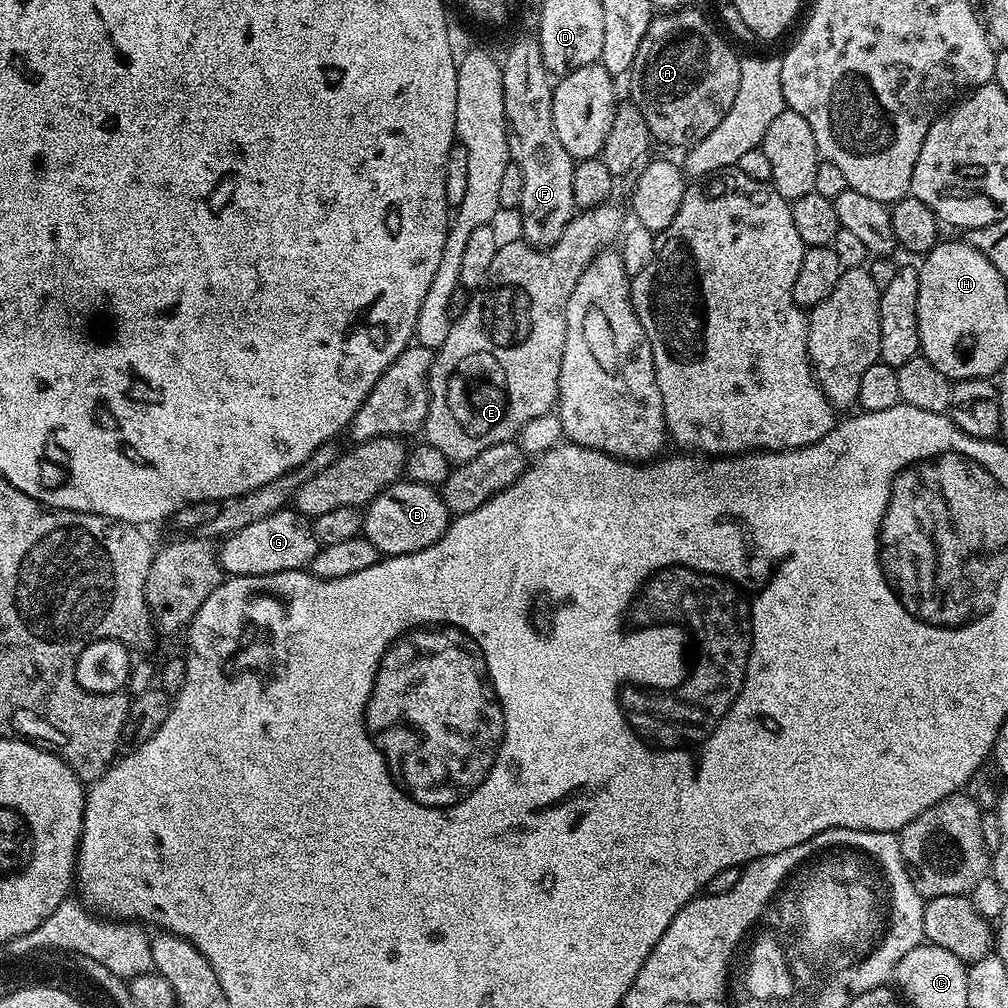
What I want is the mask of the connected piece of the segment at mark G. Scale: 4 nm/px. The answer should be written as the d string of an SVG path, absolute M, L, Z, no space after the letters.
M285 506L270 514L270 518L261 518L233 536L223 537L218 555L220 566L228 576L269 576L307 569L320 547L322 545L312 529L312 520L297 512L295 507Z

